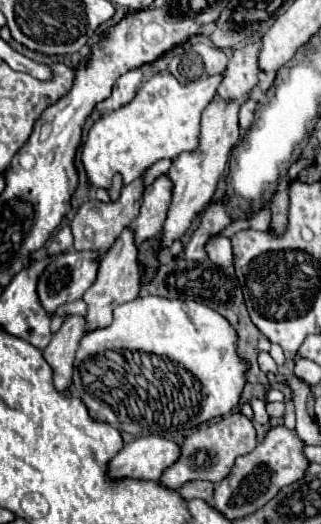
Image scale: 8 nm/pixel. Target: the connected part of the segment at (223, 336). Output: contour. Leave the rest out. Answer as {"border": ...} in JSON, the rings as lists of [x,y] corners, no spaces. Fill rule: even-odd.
{"border":[[[147,295],[147,297],[137,297],[129,303],[123,303],[119,305],[115,311],[113,311],[113,323],[107,327],[107,329],[97,329],[97,331],[89,331],[83,335],[81,343],[79,343],[79,349],[77,349],[77,357],[75,357],[75,393],[83,399],[83,403],[89,407],[93,419],[97,421],[105,421],[105,423],[139,423],[143,427],[145,433],[151,433],[153,435],[167,435],[167,437],[175,437],[183,431],[189,431],[189,429],[195,429],[197,425],[209,421],[209,419],[215,419],[215,417],[221,417],[221,415],[227,415],[233,407],[239,405],[241,401],[241,393],[245,389],[245,383],[247,383],[247,371],[249,371],[249,363],[239,355],[239,349],[237,349],[237,331],[235,327],[221,315],[217,313],[215,309],[207,307],[207,305],[201,305],[201,303],[195,303],[195,301],[181,301],[181,299],[163,299],[163,297],[153,297],[153,295]],[[177,369],[181,369],[185,375],[179,375]],[[191,373],[199,379],[199,383],[203,387],[191,387]]]}

